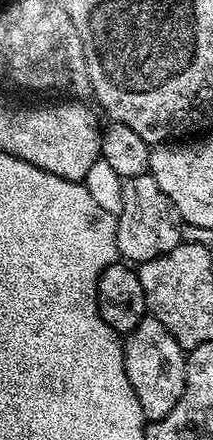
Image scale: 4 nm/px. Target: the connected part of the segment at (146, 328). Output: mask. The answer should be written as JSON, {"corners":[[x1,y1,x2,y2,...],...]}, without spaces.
{"corners":[[145,315,135,330,123,337,122,343,126,378,138,396,138,406,142,408,145,421,155,422,166,418,166,414,178,406,178,398,182,398,186,386,188,366,185,349,150,315]]}

